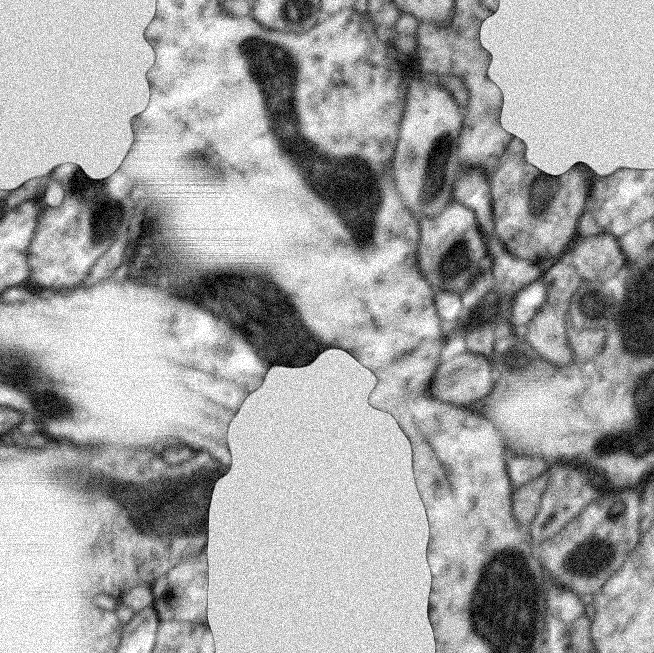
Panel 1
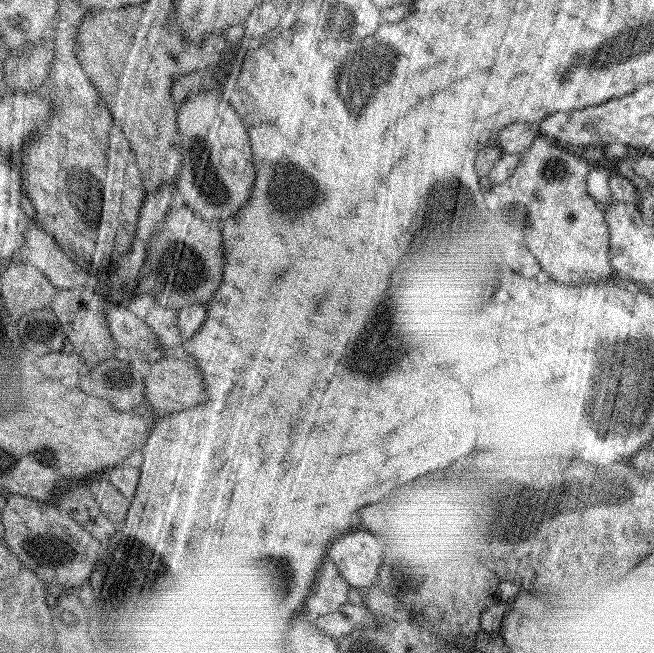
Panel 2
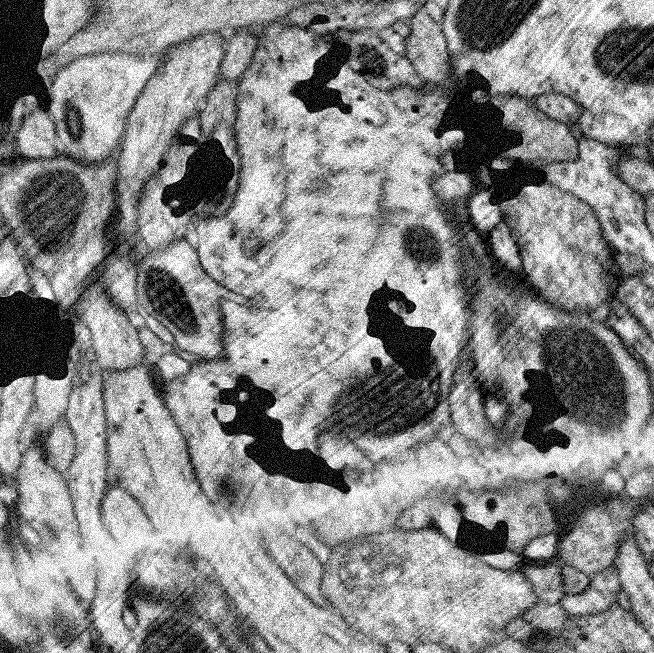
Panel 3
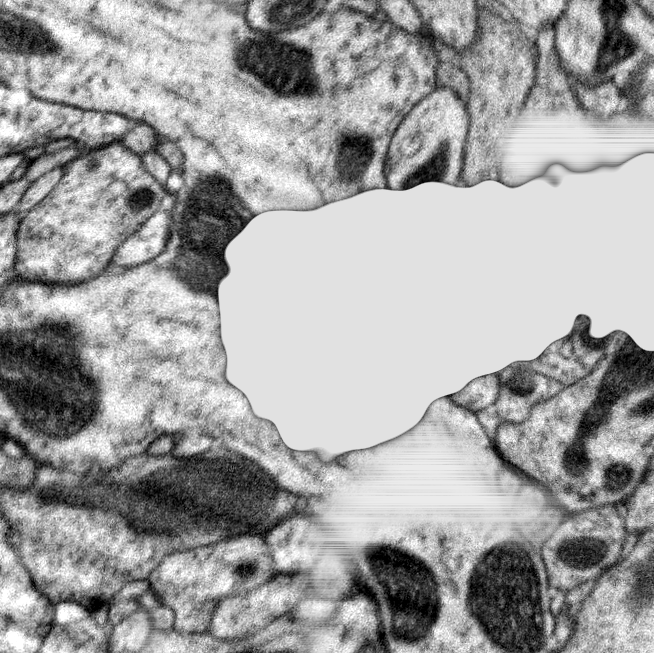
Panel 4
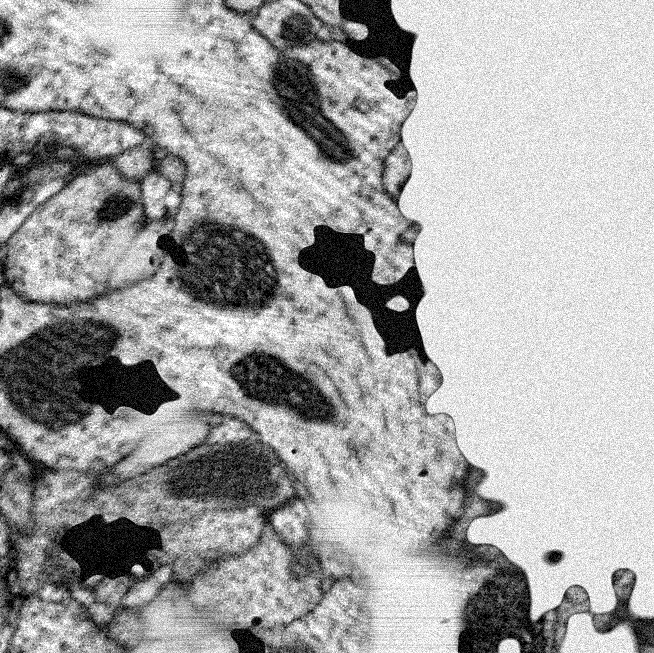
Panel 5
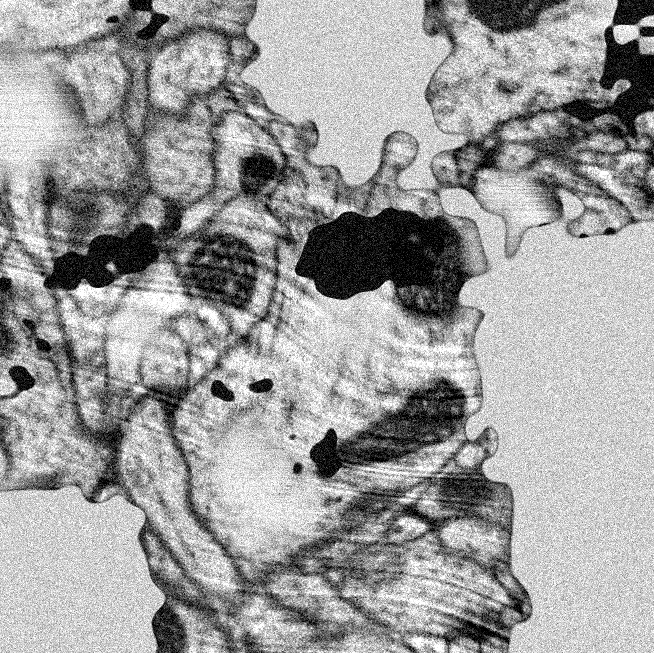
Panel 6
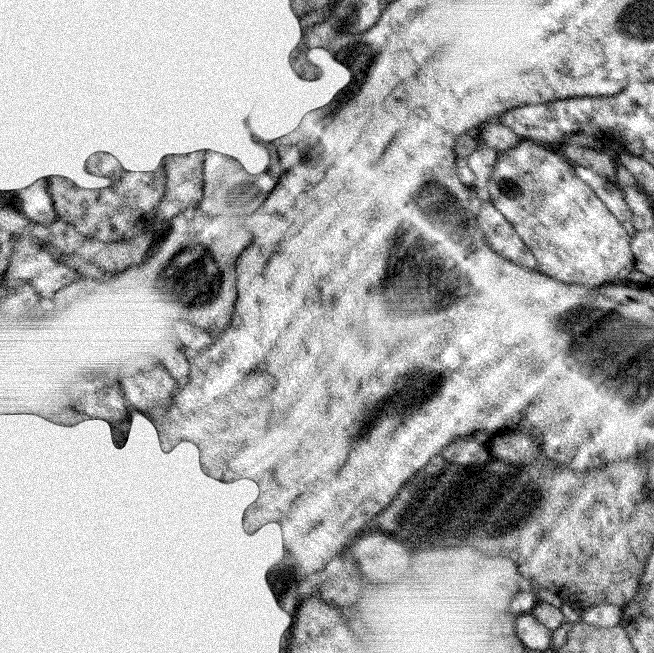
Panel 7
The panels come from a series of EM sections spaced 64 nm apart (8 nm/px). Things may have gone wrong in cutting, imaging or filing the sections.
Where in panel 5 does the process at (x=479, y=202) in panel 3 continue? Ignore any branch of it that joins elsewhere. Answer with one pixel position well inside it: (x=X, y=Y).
(x=154, y=188)

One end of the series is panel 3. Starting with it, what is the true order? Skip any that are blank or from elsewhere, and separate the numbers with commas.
3, 6, 5, 7, 4, 2, 1

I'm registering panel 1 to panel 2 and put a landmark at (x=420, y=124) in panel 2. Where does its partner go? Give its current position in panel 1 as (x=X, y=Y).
(x=214, y=110)

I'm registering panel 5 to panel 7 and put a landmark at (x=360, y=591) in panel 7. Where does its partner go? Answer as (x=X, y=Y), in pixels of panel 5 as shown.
(x=317, y=571)

